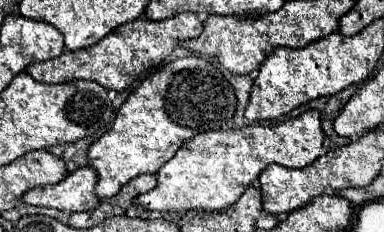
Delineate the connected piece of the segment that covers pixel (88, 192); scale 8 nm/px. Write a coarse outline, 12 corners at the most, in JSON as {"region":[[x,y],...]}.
{"region":[[78,168],[54,186],[22,196],[24,204],[66,212],[98,206],[96,172]]}

